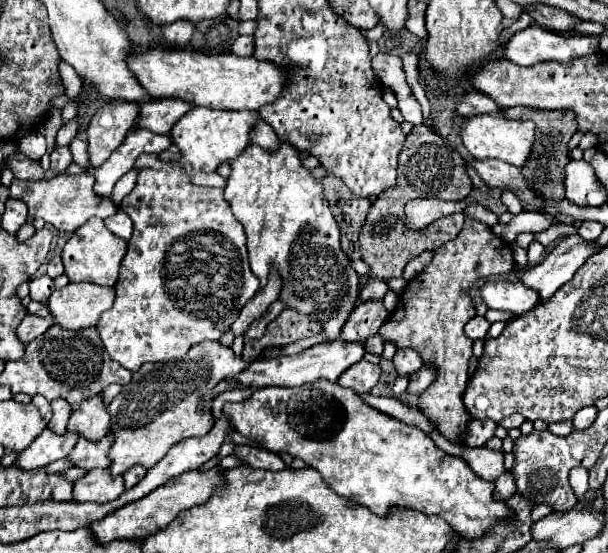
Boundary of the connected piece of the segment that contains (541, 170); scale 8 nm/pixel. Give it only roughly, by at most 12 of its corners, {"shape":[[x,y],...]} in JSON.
{"shape":[[506,110],[532,120],[536,142],[522,166],[542,198],[564,196],[568,142],[578,132],[572,110]]}

